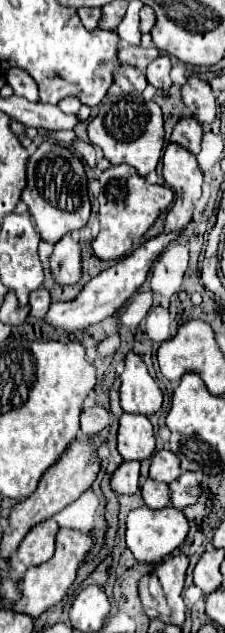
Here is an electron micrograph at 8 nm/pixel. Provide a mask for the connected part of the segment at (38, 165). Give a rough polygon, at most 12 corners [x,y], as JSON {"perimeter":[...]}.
{"perimeter":[[43,141],[27,161],[41,239],[81,229],[91,207],[83,163]]}

